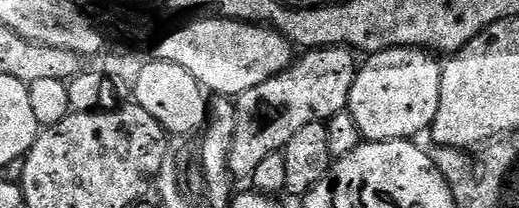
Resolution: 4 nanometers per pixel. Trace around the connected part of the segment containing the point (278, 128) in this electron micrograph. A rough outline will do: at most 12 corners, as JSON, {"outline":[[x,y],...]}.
{"outline":[[309,49],[236,96],[229,174],[348,108],[358,56]]}

